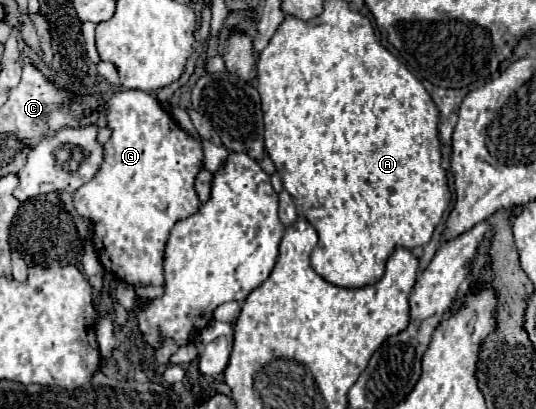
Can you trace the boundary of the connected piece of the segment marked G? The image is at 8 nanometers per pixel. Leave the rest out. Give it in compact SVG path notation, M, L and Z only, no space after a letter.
M122 90L114 94L108 100L106 116L112 136L104 144L104 164L88 184L76 190L74 206L80 216L92 220L94 246L98 252L104 250L110 258L110 262L102 262L106 270L130 286L162 286L162 260L168 234L174 222L194 214L194 210L200 206L194 192L194 178L202 168L202 146L172 120L156 98L142 90Z

